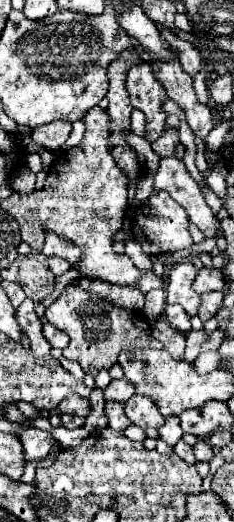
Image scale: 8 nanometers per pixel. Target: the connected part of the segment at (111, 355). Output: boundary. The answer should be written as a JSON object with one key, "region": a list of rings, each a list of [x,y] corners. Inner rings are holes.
{"region":[[[77,285],[67,287],[45,309],[45,317],[51,325],[65,331],[71,339],[69,345],[63,349],[63,357],[79,361],[83,371],[93,377],[101,369],[111,369],[117,363],[117,355],[121,351],[133,351],[155,345],[153,337],[149,337],[149,323],[145,319],[141,319],[131,309],[121,309],[117,305],[101,301],[101,297],[93,297],[89,291]]]}

